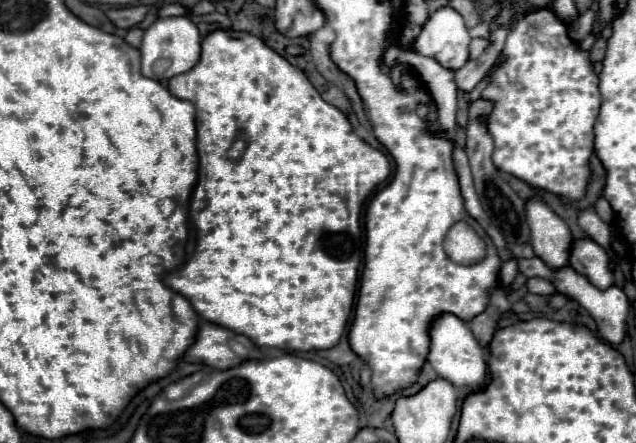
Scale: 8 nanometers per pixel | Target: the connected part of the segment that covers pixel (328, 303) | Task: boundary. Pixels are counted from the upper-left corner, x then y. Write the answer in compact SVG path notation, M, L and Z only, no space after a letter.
M217 29L203 39L201 49L203 49L201 59L193 69L169 79L169 91L179 99L191 101L197 111L195 123L197 123L197 151L199 151L199 183L193 191L189 205L189 213L197 229L197 245L186 265L175 273L167 275L163 283L175 293L183 295L193 305L193 309L201 319L227 327L231 331L239 331L241 335L247 335L257 347L279 347L289 353L331 349L339 343L353 307L357 271L361 263L361 227L359 227L361 207L367 195L389 177L391 173L389 159L381 151L373 149L363 139L353 135L349 119L337 107L321 99L317 89L305 77L305 73L293 67L273 49L269 49L259 37L241 31Z

